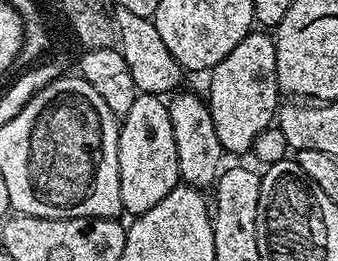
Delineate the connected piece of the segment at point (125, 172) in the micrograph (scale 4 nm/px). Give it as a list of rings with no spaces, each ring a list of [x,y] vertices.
[[[137,95],[130,112],[122,119],[118,162],[122,209],[125,213],[132,212],[133,217],[150,210],[150,206],[158,206],[181,183],[168,106],[159,95]]]

